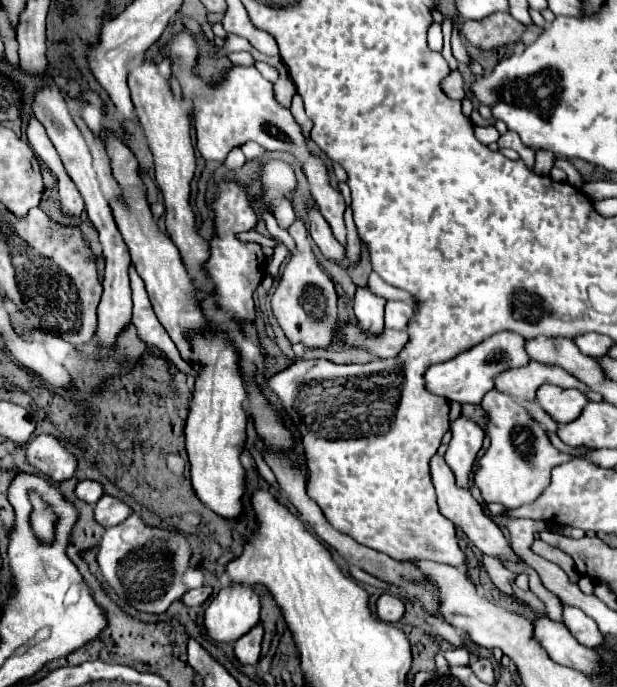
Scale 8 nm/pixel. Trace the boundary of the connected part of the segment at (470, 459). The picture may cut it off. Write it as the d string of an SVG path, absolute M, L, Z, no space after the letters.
M460 416L452 422L452 440L446 452L446 464L452 468L460 488L470 488L470 472L478 450L482 448L484 432L472 420Z

